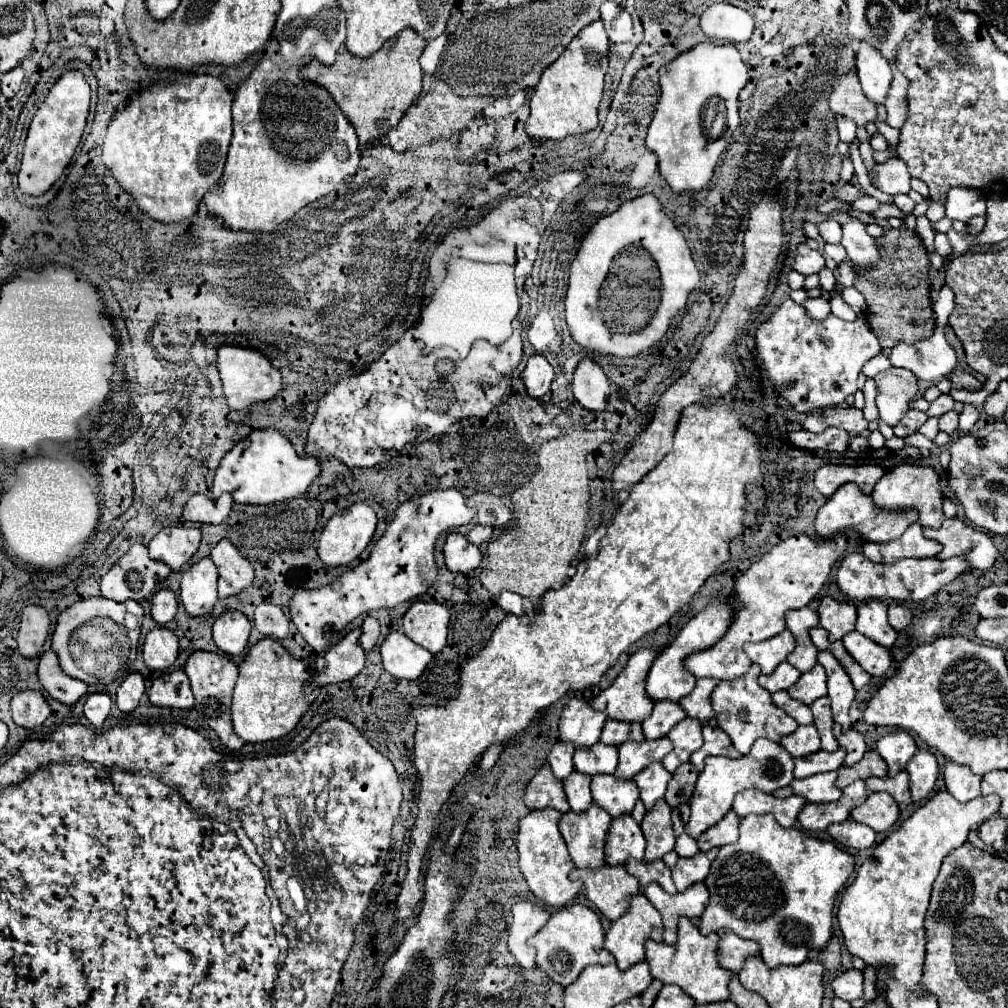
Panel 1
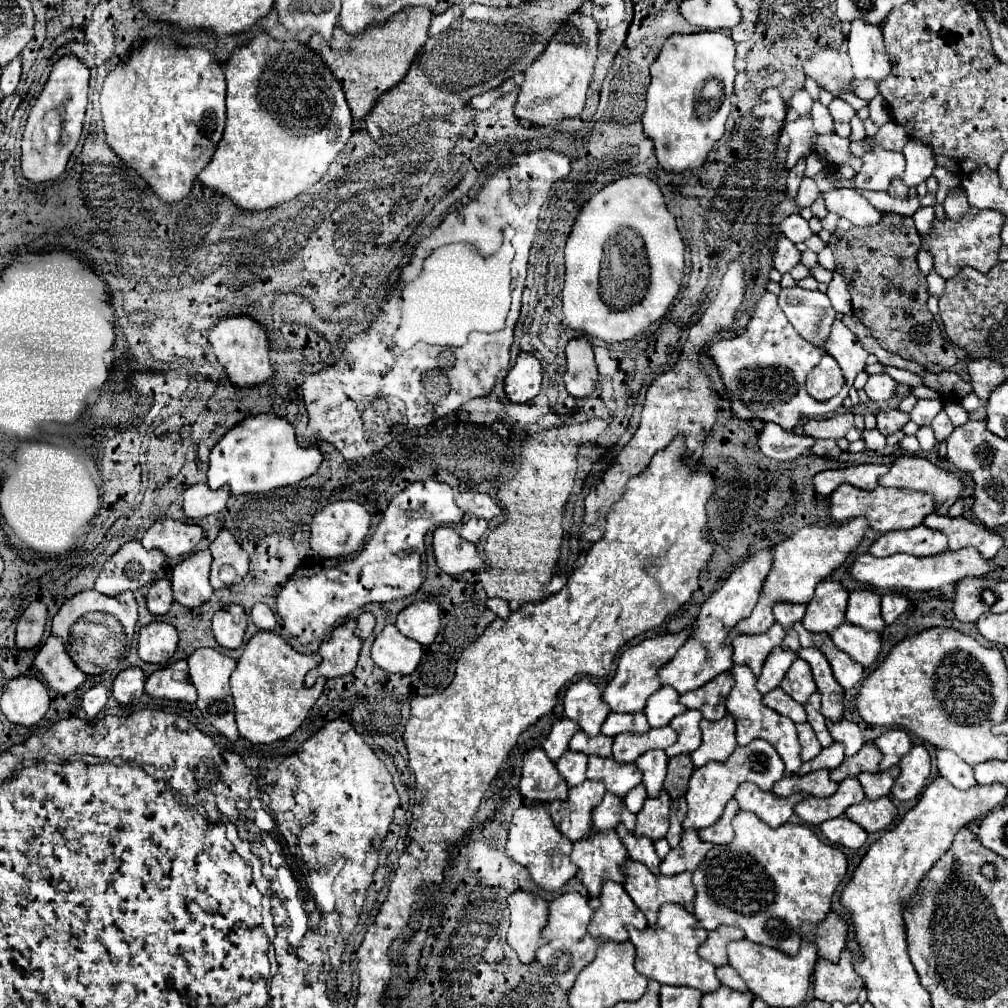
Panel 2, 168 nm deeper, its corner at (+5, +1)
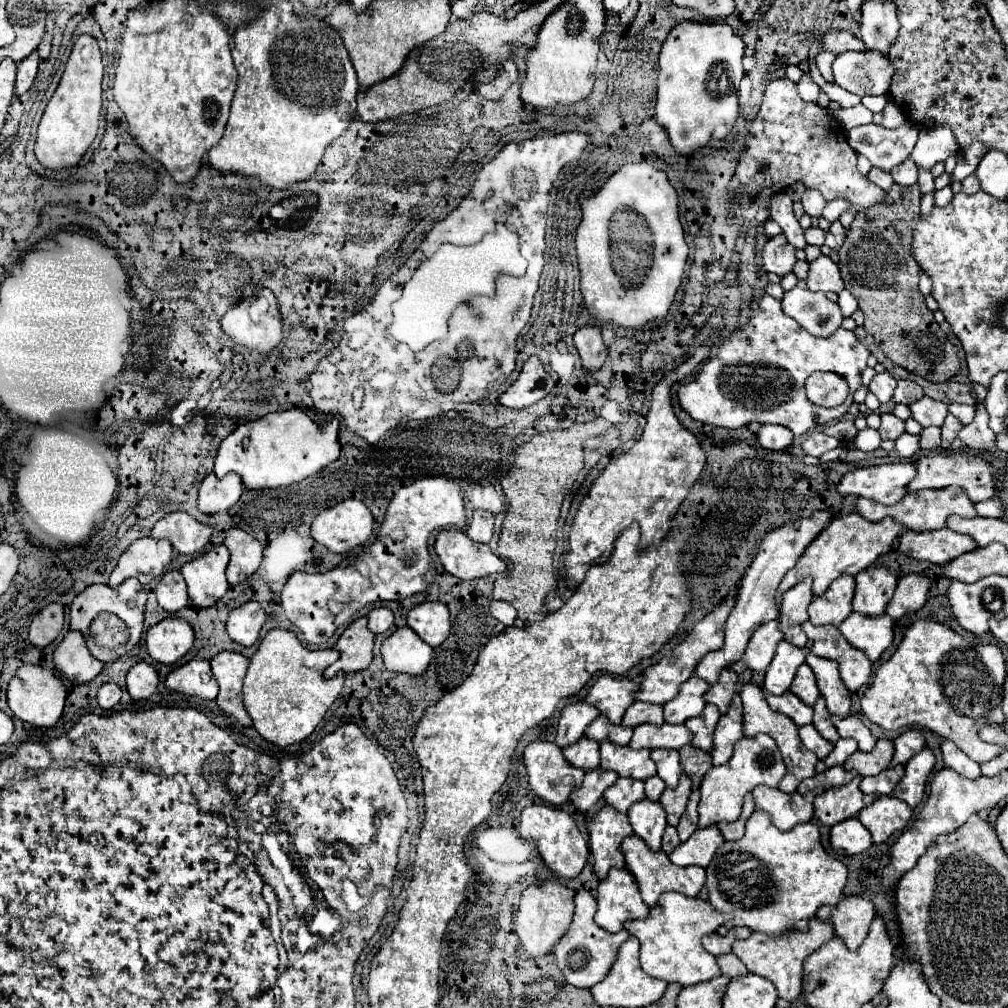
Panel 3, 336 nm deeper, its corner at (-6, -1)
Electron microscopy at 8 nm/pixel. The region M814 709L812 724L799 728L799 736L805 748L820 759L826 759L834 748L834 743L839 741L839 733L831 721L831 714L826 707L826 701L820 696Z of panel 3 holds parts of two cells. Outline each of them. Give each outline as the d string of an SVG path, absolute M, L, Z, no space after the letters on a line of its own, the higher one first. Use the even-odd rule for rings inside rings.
M820 696L814 709L814 717L812 724L815 726L816 731L819 731L820 735L823 736L824 739L827 739L827 742L837 743L839 741L839 733L835 725L833 725L831 721L831 714L826 707L826 701L823 696Z
M813 724L799 728L799 736L801 736L801 742L803 742L805 748L815 754L818 760L826 759L827 755L830 755L833 751L834 744L827 742L827 739L824 739L819 731L816 731Z

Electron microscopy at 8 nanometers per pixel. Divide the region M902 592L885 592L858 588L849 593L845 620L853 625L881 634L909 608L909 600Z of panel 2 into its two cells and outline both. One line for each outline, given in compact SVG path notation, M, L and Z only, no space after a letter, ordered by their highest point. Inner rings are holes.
M864 587L849 593L845 620L867 631L881 634L887 627L881 614L881 596L880 591Z
M885 592L881 596L881 614L885 624L891 625L909 608L909 600L902 592Z

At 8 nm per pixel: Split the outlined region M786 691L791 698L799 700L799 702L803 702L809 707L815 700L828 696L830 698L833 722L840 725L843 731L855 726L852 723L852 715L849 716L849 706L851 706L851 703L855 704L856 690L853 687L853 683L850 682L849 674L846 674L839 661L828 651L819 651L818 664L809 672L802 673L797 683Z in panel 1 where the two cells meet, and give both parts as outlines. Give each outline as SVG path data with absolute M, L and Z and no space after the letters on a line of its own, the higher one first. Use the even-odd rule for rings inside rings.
M819 651L818 664L822 664L825 669L833 722L840 725L843 731L849 730L855 726L852 715L849 716L849 706L855 704L856 696L849 674L828 651Z
M817 664L809 672L802 673L797 683L786 691L791 698L809 707L815 700L828 696L827 678L822 664Z

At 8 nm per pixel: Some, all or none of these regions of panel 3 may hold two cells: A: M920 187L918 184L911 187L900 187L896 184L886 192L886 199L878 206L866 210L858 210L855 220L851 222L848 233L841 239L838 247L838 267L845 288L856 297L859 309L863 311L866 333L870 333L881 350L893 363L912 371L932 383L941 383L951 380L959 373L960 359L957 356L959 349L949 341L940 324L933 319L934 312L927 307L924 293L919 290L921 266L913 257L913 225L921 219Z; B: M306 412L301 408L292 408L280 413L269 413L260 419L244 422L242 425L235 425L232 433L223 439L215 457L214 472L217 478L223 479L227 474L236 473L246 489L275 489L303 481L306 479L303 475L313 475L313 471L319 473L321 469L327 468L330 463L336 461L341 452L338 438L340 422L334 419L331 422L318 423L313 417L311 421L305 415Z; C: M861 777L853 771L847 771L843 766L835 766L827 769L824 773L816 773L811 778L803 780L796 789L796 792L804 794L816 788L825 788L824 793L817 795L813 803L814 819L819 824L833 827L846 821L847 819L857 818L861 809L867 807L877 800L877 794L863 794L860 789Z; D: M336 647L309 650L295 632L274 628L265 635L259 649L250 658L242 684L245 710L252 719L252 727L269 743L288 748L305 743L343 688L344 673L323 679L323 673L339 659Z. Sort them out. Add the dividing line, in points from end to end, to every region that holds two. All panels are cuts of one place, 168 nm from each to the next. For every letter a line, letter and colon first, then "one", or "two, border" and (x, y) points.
A: one
B: one
C: two, border (856, 774), (845, 784), (833, 786), (825, 790)
D: one

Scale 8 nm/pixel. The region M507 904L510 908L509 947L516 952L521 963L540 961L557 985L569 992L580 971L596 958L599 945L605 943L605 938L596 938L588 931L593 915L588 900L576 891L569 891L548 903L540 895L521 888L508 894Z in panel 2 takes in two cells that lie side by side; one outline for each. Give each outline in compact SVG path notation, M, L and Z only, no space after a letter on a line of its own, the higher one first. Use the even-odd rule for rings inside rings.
M521 888L508 894L507 904L510 908L508 945L521 963L532 963L548 924L549 903L540 895Z
M576 891L560 895L549 903L548 924L542 934L542 942L535 953L535 960L540 961L560 988L569 992L574 986L578 974L596 958L599 945L605 943L605 938L596 938L588 931L588 924L593 915L593 909L588 900Z

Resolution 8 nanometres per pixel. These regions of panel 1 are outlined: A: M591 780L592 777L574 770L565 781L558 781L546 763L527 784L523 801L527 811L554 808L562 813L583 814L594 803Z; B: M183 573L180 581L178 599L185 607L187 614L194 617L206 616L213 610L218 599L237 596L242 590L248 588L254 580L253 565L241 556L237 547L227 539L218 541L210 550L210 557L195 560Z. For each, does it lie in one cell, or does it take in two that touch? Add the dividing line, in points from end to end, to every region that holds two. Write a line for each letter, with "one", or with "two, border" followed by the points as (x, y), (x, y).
A: two, border (562, 781), (562, 787), (570, 810)
B: two, border (210, 557), (217, 570), (218, 598)

